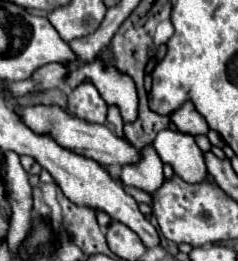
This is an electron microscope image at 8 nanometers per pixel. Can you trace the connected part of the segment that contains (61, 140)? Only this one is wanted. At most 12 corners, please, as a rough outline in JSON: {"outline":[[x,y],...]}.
{"outline":[[18,106],[38,134],[102,166],[142,160],[128,140],[58,106]]}

